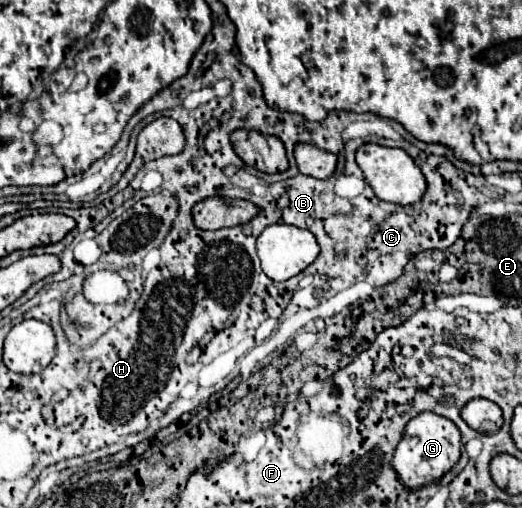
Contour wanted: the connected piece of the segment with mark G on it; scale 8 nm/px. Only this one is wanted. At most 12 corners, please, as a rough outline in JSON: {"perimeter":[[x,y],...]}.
{"perimeter":[[435,412],[407,424],[391,460],[421,488],[461,456],[461,432]]}

